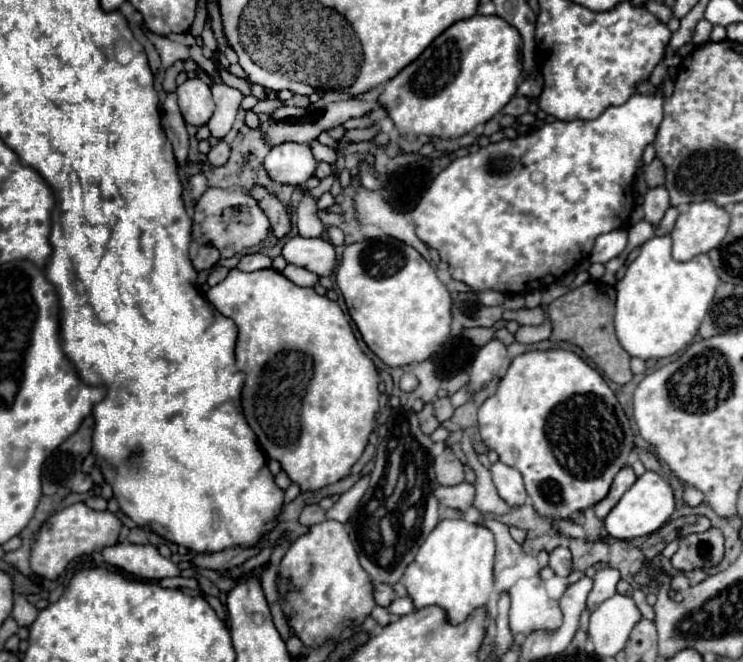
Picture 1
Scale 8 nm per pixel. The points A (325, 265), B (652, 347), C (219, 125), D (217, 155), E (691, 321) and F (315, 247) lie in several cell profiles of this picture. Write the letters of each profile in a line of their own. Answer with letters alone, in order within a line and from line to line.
A F
B E
C
D

